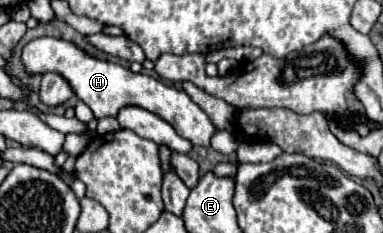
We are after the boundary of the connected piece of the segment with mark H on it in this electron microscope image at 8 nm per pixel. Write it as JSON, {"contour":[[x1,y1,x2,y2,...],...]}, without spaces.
{"contour":[[37,38,29,42,23,48,23,64,31,74,43,74,43,72,59,72,73,88,79,100,83,100,95,114,95,118,105,116,117,116,117,112,127,106,141,106,163,120,167,120,175,132,183,138,187,138,193,146,211,146,211,136,217,132,215,124,209,120,209,116,183,92,175,86,163,84,161,80,155,80,147,74,135,74,129,68,121,64,111,64,107,60,99,60,89,56,85,50,75,46,69,40,63,38]]}

